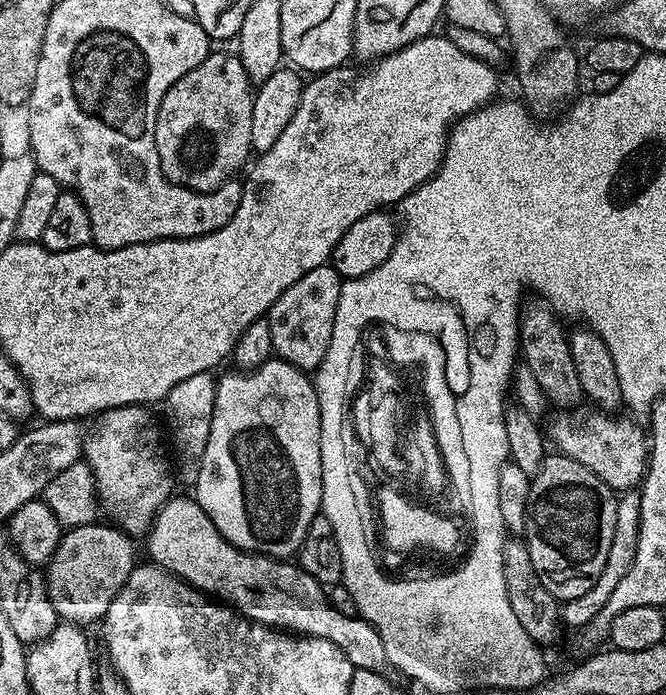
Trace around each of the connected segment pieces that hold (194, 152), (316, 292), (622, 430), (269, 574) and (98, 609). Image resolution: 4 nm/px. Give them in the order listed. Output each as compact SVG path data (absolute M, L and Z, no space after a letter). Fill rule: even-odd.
M209 51L202 63L166 90L156 111L154 138L162 174L172 184L195 192L212 192L233 179L253 155L250 114L254 85L239 56L228 52Z
M331 263L302 274L294 286L282 290L282 294L270 306L266 317L270 326L273 353L290 366L304 372L315 373L326 358L326 346L330 346L330 334L334 334L334 314L338 310L338 294L342 278Z
M591 410L592 412L584 412L581 415L579 412L573 414L560 414L560 417L557 418L556 421L552 424L552 436L550 432L550 440L556 443L555 451L562 456L569 456L570 458L574 458L574 462L582 462L582 466L586 466L586 470L590 470L594 474L598 474L598 478L602 478L602 482L606 482L606 486L610 486L612 491L617 494L623 494L629 490L635 489L637 485L641 483L644 479L644 473L648 467L648 457L650 455L650 440L646 435L645 429L644 432L639 428L638 425L635 424L633 417L628 414L623 414L624 416L620 416L621 414L613 414L611 412L606 412L603 410Z
M179 494L173 495L153 520L146 533L147 540L151 563L165 568L199 592L235 608L241 616L268 628L326 638L326 642L334 642L334 646L350 658L353 669L384 672L389 667L386 646L382 646L382 638L372 624L359 615L338 614L328 601L325 585L310 578L299 563L261 556L259 552L243 552L226 542L194 498L187 500Z
M111 523L79 525L77 528L69 528L61 535L56 552L46 565L46 583L50 602L54 602L54 610L61 621L77 626L89 626L95 622L103 621L104 615L110 610L110 602L122 590L126 578L130 578L132 569L138 563L133 537L120 531L119 527Z

